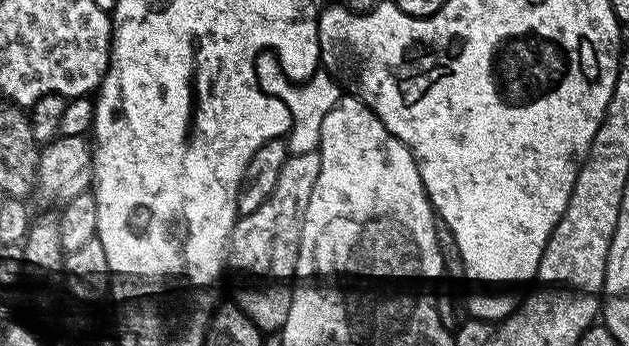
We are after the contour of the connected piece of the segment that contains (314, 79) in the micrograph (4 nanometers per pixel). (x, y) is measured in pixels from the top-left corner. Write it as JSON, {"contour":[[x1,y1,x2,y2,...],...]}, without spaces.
{"contour":[[262,52,253,64,253,71,257,74,257,82,263,93,283,100,283,104,287,104,287,112,291,112,293,123,287,135,290,154,306,154,320,147,323,119,327,117,327,112,331,112,331,108,335,108,335,104,343,96,343,90,337,87,338,79,328,72,313,74,306,82,292,82,281,71,280,65,282,66,282,63,276,54]]}

